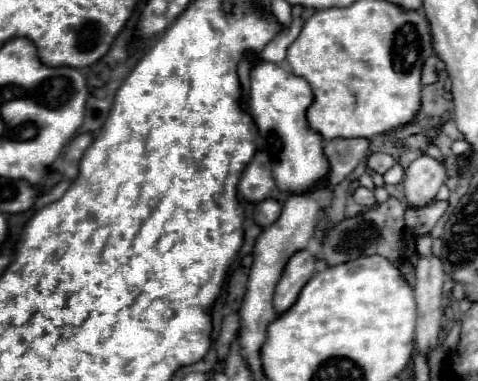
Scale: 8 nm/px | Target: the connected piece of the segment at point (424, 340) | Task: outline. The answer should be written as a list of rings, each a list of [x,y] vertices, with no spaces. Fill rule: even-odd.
[[[421,236],[417,240],[419,264],[415,268],[415,300],[417,300],[417,348],[427,354],[431,348],[437,346],[439,332],[441,332],[441,288],[445,282],[445,272],[441,260],[431,254],[431,236]]]

